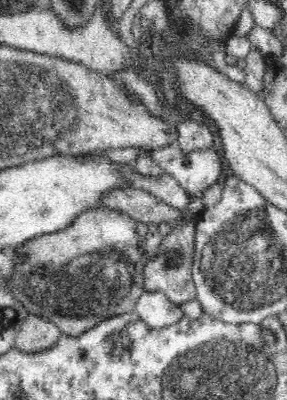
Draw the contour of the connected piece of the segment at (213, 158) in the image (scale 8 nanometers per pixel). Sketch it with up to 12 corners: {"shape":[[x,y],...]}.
{"shape":[[176,144],[149,150],[164,173],[188,192],[186,209],[205,209],[204,191],[222,173],[210,148],[183,152]]}

